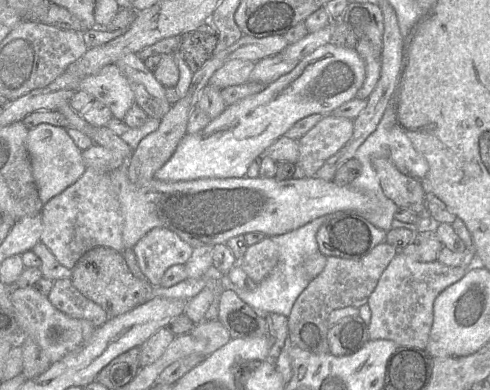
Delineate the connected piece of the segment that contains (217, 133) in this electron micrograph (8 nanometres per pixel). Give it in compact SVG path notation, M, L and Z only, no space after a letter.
M328 43L306 56L293 70L266 85L260 92L226 106L223 113L211 120L201 131L187 133L171 158L155 173L154 178L177 182L203 178L246 177L249 165L260 158L265 150L284 136L297 121L313 114L329 115L342 104L355 99L364 79L365 64L356 49Z

